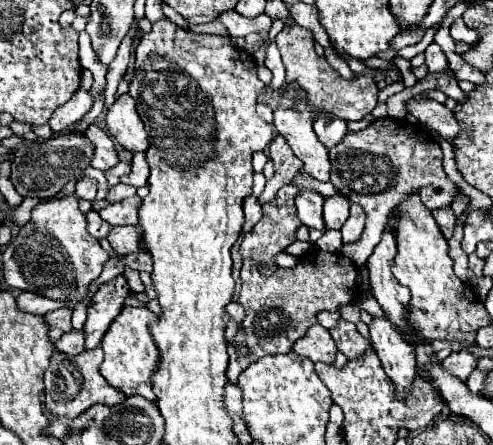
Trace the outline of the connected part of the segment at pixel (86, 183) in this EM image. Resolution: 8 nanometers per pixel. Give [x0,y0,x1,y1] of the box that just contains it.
[75,177,97,201]

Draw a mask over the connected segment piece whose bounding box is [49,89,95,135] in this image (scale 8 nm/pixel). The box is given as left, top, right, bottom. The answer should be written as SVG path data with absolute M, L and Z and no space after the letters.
M77 89L75 95L61 107L57 107L49 119L49 127L53 131L53 135L61 133L63 127L71 127L75 125L77 121L81 121L89 109L93 107L93 95L91 91L85 91L85 89Z

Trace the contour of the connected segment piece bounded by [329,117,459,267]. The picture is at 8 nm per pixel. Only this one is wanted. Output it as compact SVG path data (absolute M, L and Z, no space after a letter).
M391 117L377 119L363 131L347 133L339 145L329 149L329 159L333 165L331 183L341 189L349 201L359 203L367 213L367 225L361 239L343 245L341 253L357 267L363 267L377 241L381 241L381 233L385 231L393 209L411 193L419 193L427 209L451 207L459 187L445 175L441 157L441 147L429 133L407 121Z

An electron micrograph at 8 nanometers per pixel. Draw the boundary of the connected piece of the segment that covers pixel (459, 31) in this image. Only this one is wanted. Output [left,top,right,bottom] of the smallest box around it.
[449,17,477,45]

